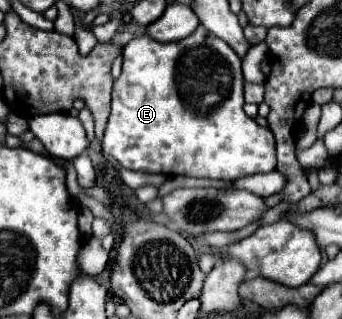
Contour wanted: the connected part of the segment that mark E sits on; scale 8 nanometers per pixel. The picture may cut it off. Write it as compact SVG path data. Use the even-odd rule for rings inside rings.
M195 29L189 37L183 41L173 43L159 43L149 39L147 35L131 39L123 47L123 71L119 79L113 83L113 105L111 115L103 133L103 153L111 155L121 167L131 171L143 171L143 173L163 173L163 175L185 175L185 177L209 177L209 179L239 179L253 173L267 173L273 171L277 165L275 159L275 139L273 133L265 127L259 127L255 119L247 117L243 111L243 75L241 75L241 59L237 53L219 37L209 33L207 29Z

